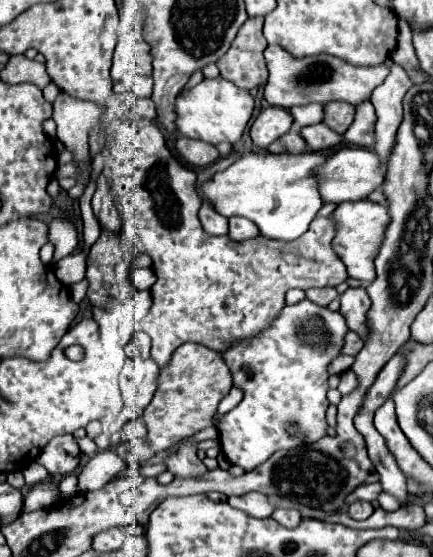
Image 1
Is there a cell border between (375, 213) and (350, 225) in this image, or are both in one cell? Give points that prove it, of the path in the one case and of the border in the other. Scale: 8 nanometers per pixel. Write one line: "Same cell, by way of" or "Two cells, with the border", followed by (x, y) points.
Same cell, by way of (363, 220)

